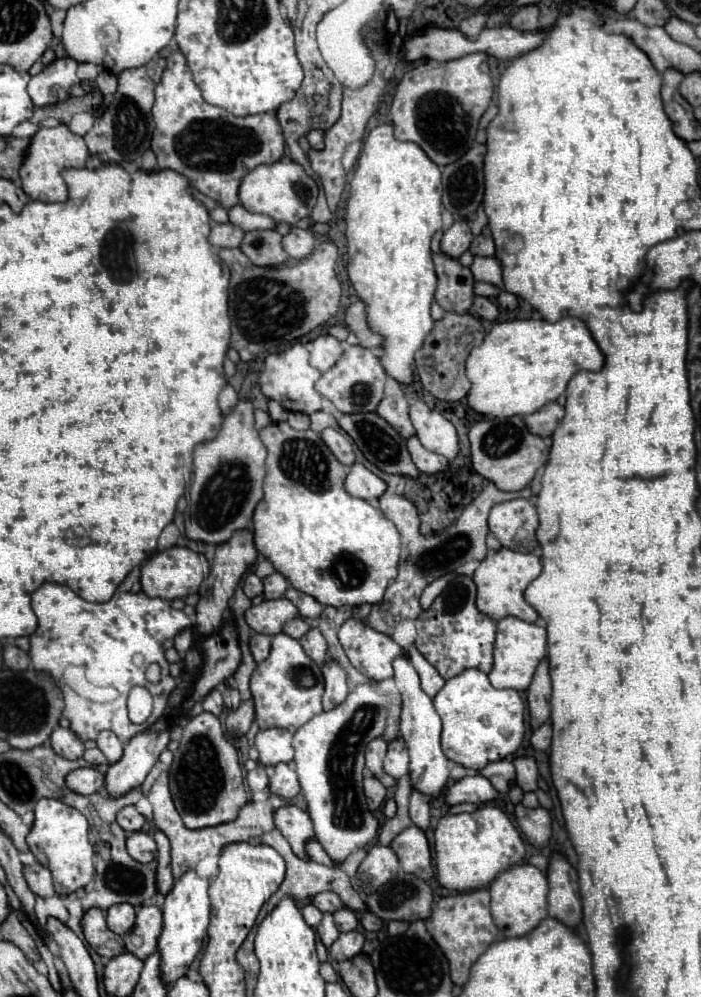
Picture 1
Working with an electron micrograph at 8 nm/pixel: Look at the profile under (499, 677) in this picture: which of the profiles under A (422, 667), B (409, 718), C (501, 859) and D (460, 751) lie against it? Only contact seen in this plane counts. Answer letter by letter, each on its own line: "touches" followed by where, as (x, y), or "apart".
A: apart
B: apart
C: apart
D: touches (502, 688)

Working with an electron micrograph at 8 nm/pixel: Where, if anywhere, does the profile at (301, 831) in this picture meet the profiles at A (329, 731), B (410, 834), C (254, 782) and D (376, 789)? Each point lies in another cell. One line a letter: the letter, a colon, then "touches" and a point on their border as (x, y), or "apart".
A: touches (312, 821)
B: apart
C: apart
D: apart

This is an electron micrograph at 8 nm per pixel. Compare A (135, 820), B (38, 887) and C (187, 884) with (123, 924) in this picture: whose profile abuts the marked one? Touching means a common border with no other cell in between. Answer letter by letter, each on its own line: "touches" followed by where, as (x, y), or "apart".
A: apart
B: apart
C: apart

